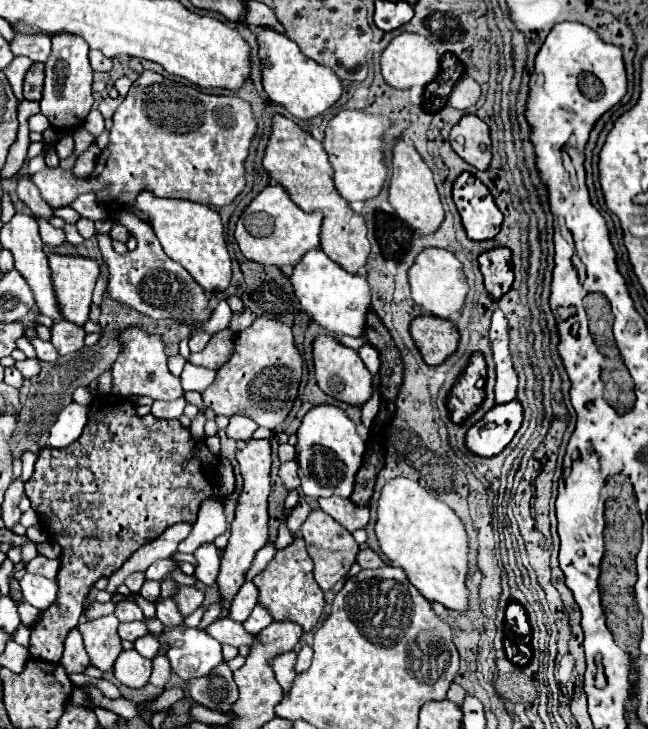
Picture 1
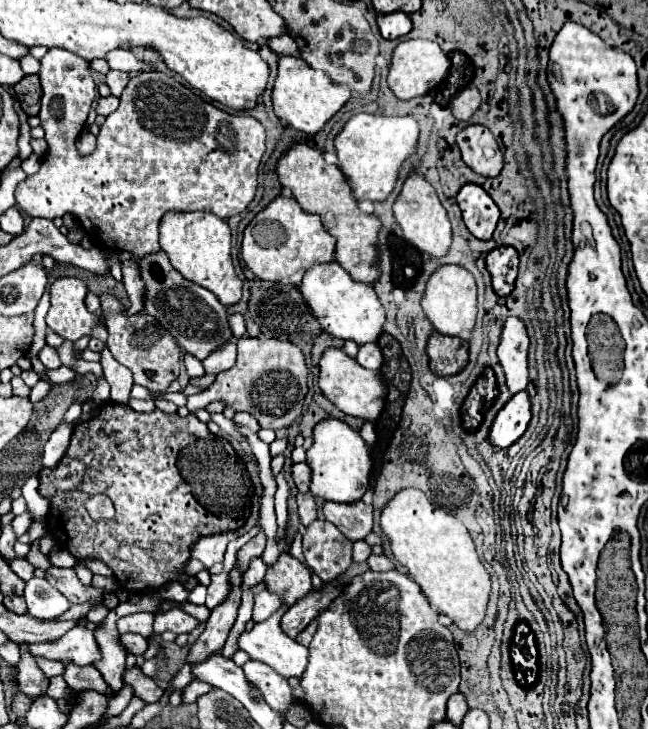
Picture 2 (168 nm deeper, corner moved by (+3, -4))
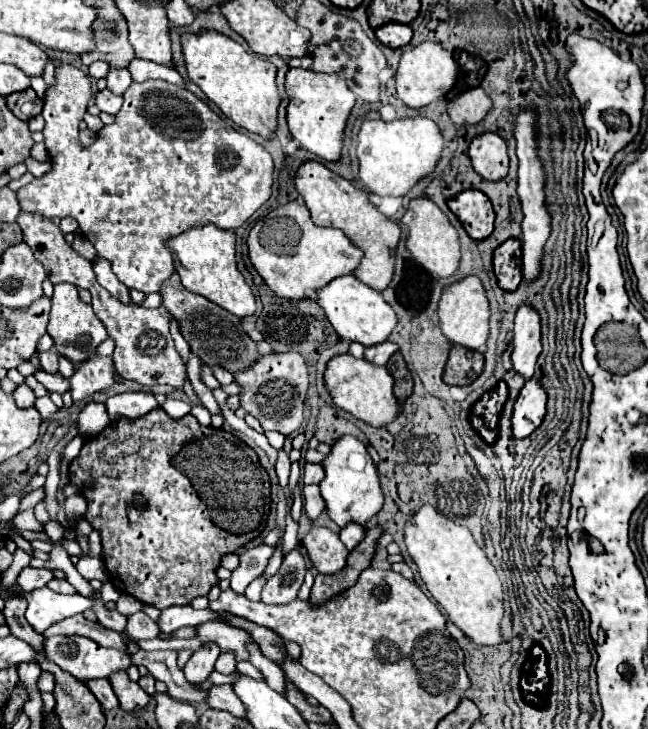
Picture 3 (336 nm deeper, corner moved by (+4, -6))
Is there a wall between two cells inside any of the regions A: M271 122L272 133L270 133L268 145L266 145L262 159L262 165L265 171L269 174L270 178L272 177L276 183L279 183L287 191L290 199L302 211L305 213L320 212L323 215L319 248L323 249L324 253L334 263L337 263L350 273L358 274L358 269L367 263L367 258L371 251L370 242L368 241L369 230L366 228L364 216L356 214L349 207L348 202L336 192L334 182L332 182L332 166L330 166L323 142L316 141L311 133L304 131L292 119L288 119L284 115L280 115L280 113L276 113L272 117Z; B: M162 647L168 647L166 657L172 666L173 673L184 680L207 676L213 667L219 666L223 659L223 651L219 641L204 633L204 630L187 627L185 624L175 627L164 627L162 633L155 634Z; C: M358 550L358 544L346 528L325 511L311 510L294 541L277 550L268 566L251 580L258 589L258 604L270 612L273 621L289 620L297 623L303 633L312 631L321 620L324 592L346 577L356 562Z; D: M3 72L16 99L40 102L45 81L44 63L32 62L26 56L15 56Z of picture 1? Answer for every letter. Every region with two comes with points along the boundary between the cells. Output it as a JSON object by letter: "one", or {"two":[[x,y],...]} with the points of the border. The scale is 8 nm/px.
{"A":"one","B":"one","C":{"two":[[299,535],[303,539],[307,554],[312,561],[313,579],[323,592]]},"D":{"two":[[33,62],[24,74],[22,81],[22,96],[24,98]]}}

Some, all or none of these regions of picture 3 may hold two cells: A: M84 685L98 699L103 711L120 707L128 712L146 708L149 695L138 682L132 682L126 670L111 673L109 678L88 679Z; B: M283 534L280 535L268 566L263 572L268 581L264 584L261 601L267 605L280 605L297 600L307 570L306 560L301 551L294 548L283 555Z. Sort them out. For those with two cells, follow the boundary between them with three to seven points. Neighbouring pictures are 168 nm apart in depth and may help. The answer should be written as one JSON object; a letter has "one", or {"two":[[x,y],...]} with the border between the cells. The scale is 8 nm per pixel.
{"A":{"two":[[108,678],[107,680],[119,705]]},"B":{"two":[[285,555],[280,566],[268,578]]}}

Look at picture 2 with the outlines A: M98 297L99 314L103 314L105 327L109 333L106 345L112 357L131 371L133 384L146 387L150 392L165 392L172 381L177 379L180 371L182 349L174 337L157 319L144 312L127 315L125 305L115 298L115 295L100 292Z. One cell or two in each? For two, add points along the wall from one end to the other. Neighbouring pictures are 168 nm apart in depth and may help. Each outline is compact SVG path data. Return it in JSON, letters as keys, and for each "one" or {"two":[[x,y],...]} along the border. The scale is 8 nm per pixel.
{"A":"one"}

